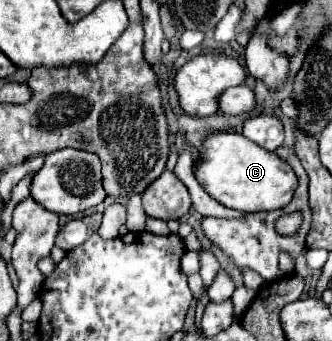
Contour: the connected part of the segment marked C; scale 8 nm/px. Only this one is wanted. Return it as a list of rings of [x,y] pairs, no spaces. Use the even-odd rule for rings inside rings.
[[[220,130],[208,134],[202,142],[202,150],[192,164],[192,172],[198,184],[222,206],[234,208],[240,212],[260,212],[276,210],[286,206],[292,200],[296,190],[296,176],[292,168],[274,152],[268,152],[236,134],[234,130]]]

